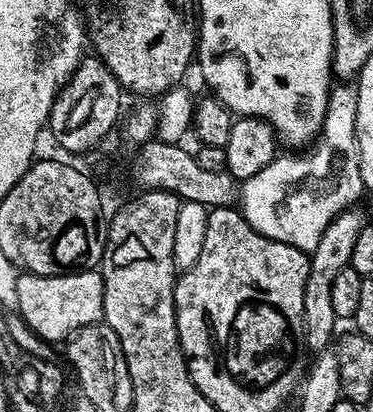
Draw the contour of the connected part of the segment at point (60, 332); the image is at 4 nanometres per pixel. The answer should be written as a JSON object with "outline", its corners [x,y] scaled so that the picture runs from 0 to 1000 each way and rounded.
{"outline":[[[241,650],[182,665],[59,663],[48,680],[48,728],[67,782],[110,820],[172,833],[233,789],[268,784],[282,767],[282,680]]]}

